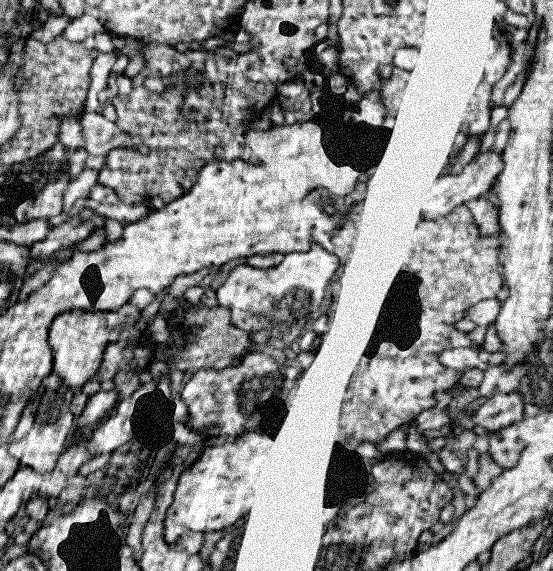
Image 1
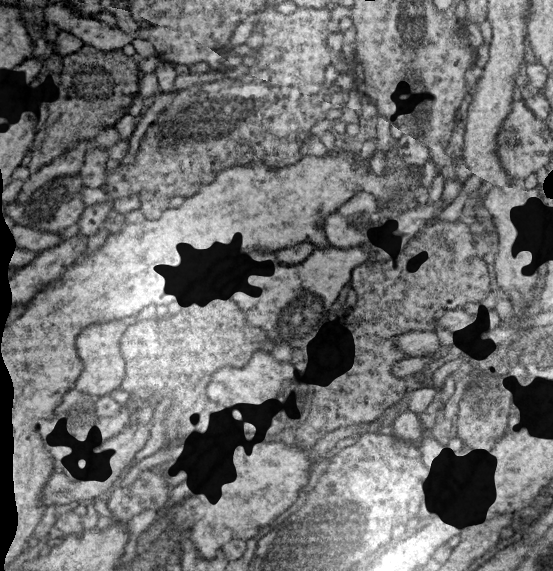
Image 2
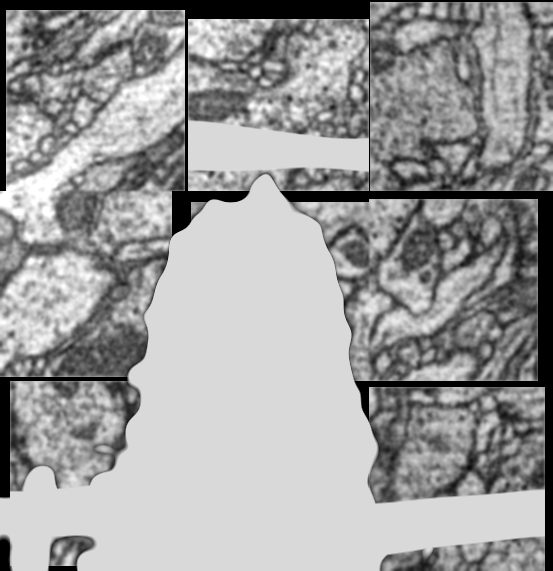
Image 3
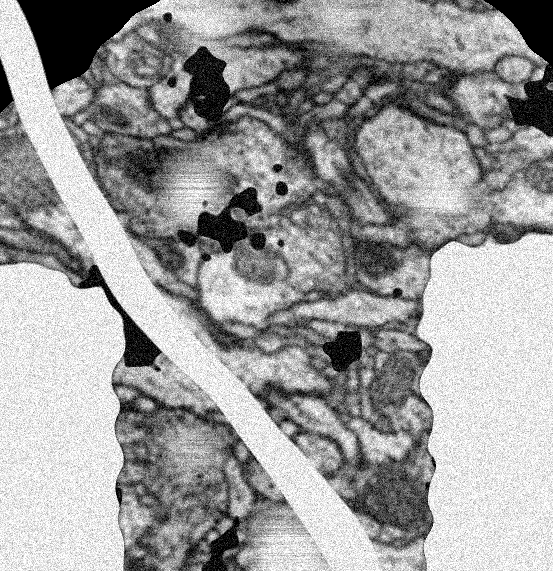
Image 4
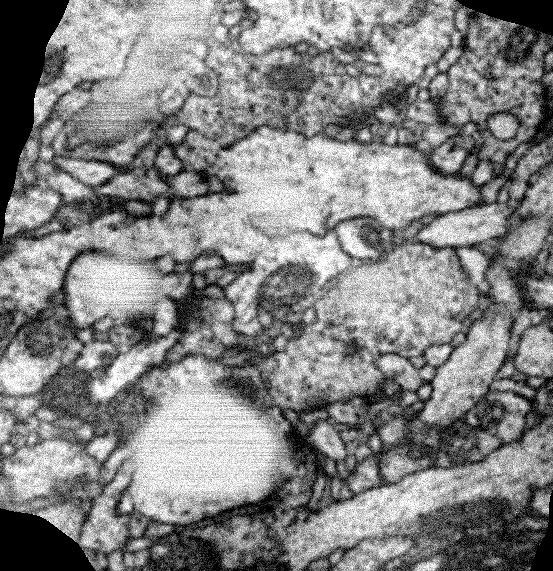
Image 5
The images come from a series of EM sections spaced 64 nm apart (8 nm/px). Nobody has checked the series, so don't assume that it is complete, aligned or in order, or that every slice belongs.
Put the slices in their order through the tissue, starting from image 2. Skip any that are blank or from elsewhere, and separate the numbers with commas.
2, 3, 1, 5, 4

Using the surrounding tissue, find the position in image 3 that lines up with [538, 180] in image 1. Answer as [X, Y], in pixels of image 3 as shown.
[519, 29]

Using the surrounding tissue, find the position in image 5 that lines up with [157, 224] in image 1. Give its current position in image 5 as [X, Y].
[198, 203]

